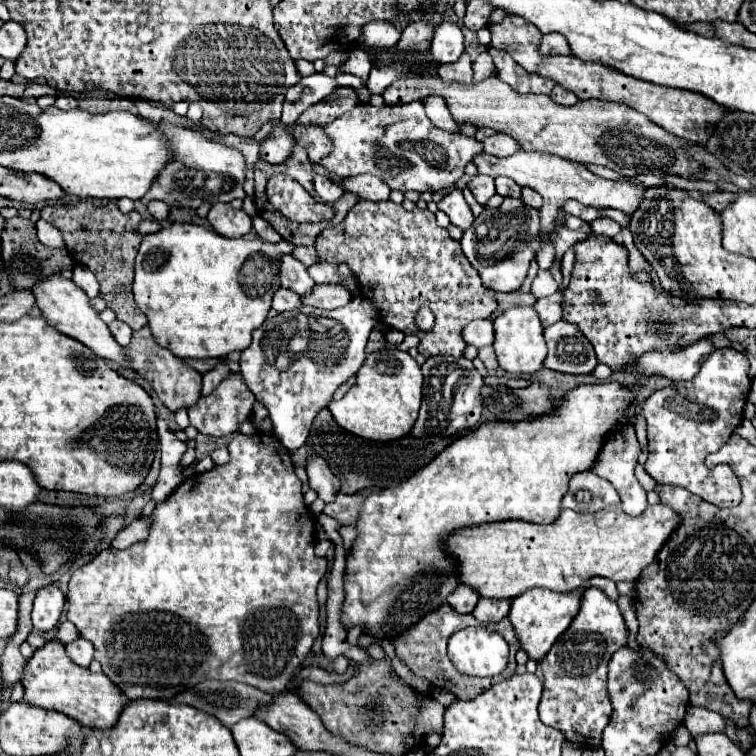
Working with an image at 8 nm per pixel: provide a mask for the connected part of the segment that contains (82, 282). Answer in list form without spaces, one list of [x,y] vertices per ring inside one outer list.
[[[76,264],[74,266],[74,278],[72,280],[88,294],[88,298],[96,298],[100,294],[98,292],[98,280],[96,280],[96,276],[86,266]]]

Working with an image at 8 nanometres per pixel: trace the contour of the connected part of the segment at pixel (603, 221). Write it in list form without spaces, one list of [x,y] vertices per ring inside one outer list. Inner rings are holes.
[[[598,218],[598,220],[590,222],[590,226],[592,226],[592,232],[604,234],[604,236],[610,236],[610,238],[614,238],[622,230],[622,226],[618,222],[614,222],[612,218]]]

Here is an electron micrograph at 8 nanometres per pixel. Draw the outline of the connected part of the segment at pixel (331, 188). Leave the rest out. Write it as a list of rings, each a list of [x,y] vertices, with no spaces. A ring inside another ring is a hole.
[[[316,176],[314,186],[316,186],[316,194],[318,194],[322,200],[330,202],[330,204],[336,202],[336,200],[344,194],[344,188],[342,188],[340,184],[332,182],[332,180],[326,178],[326,176]]]

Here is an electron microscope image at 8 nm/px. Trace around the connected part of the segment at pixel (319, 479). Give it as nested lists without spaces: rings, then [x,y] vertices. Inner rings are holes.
[[[310,456],[306,472],[310,478],[310,488],[318,494],[318,498],[326,504],[334,502],[336,494],[340,492],[340,480],[326,466],[326,460],[322,456]]]

